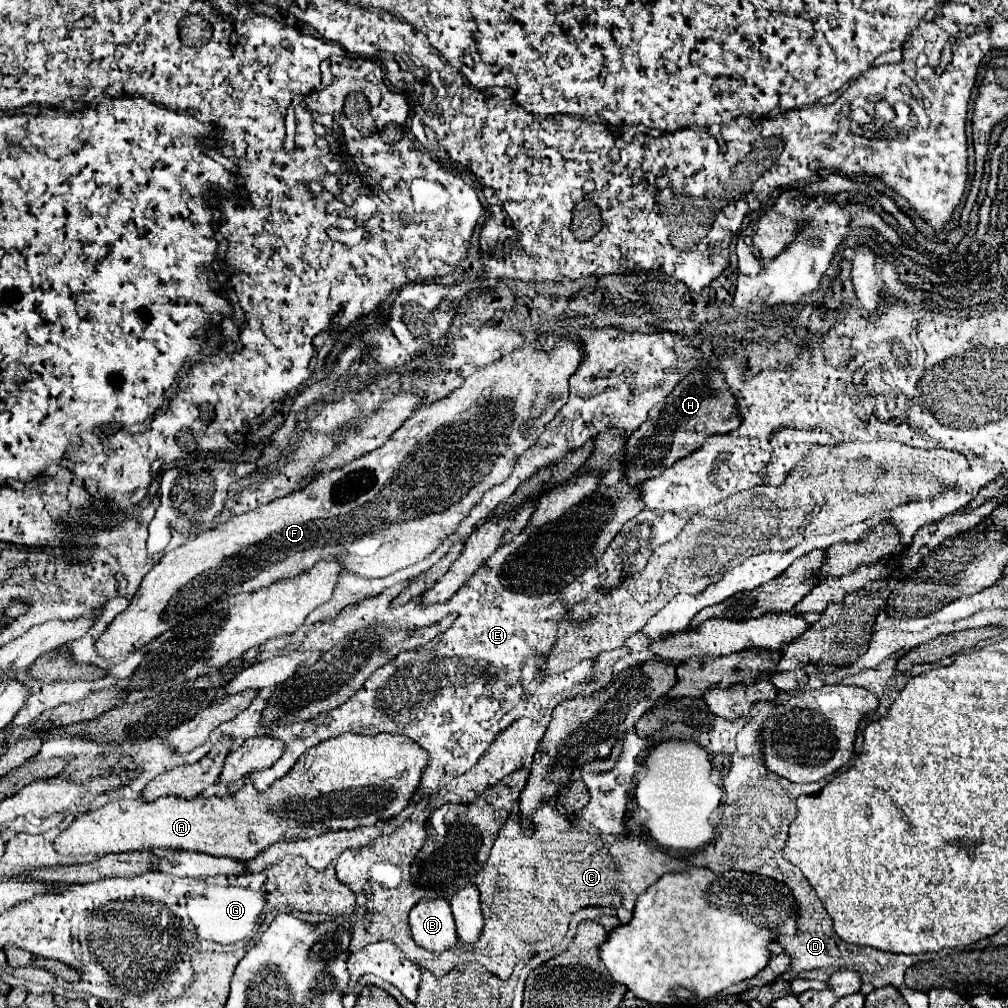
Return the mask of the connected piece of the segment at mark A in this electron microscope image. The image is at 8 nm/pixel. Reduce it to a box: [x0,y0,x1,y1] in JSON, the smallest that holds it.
[55,732,429,860]

